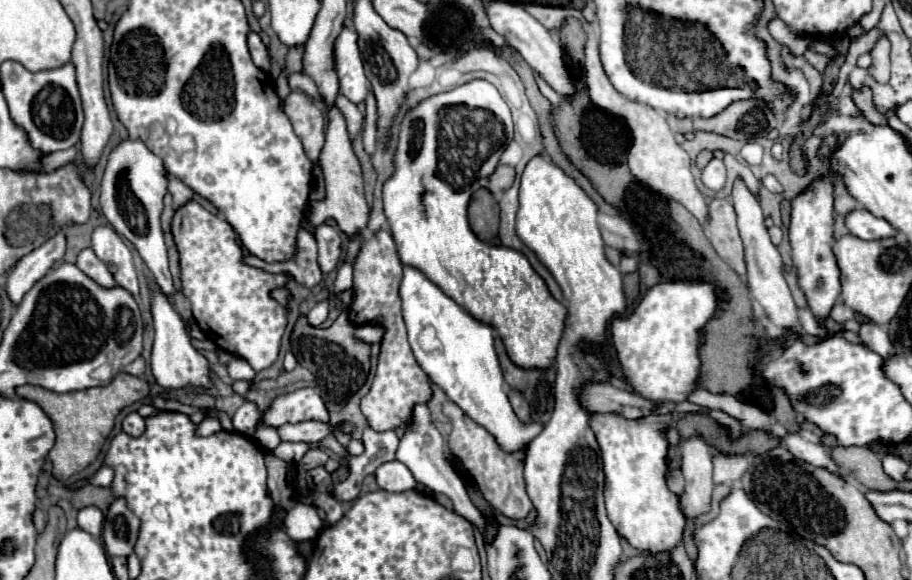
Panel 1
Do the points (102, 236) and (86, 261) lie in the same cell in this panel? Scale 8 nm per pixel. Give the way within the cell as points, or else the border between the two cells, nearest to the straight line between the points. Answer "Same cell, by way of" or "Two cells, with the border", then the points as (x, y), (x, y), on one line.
Two cells, with the border (91, 246), (95, 255), (103, 263), (106, 263), (116, 284)

